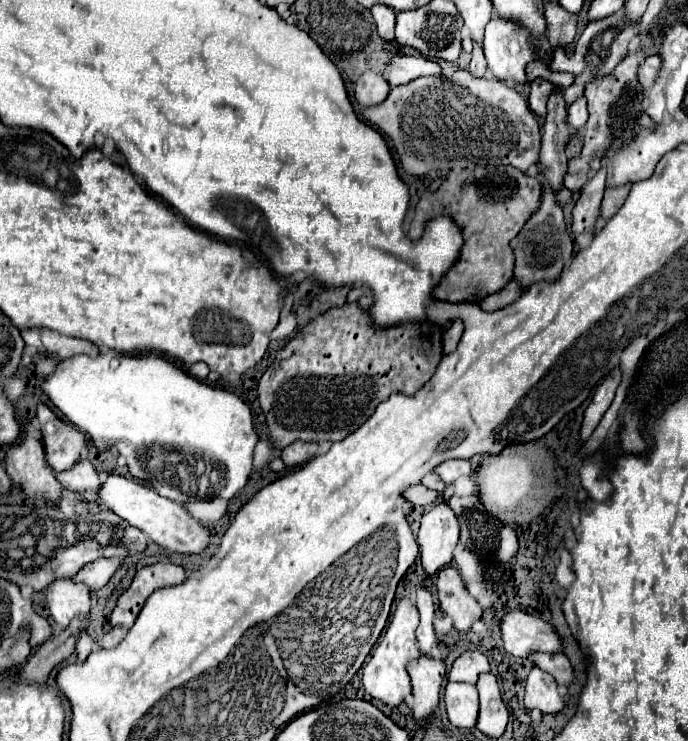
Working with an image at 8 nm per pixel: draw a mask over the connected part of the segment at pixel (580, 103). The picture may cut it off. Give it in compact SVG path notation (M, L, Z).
M579 98L569 106L569 126L573 130L579 130L585 122L587 122L587 106L585 106L585 98Z

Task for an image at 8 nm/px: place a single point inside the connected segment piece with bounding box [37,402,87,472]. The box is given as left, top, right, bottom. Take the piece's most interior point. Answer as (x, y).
(63, 442)

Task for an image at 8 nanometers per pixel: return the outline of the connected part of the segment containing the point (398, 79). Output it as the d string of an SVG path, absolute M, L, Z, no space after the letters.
M395 56L389 62L383 76L391 86L401 86L419 76L441 76L441 74L443 74L443 68L433 60L415 58L415 56Z

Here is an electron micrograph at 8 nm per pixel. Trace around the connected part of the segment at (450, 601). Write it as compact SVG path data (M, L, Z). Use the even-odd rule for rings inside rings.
M447 566L437 574L437 596L441 610L453 618L453 626L459 632L469 632L473 622L483 616L483 608L467 592L459 572L453 566Z

